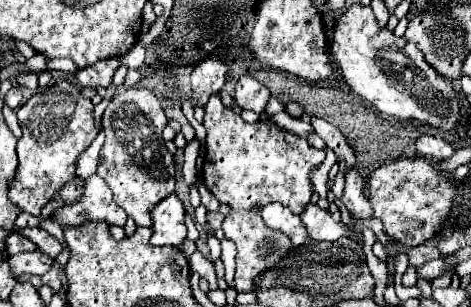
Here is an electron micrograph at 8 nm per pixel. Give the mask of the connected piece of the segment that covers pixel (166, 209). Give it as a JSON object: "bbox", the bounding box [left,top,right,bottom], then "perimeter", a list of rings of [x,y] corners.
{"bbox":[150,195,186,247],"perimeter":[[[170,195],[158,203],[152,211],[154,219],[154,235],[150,237],[152,245],[172,245],[178,247],[186,239],[186,225],[184,225],[184,205],[176,195]]]}

